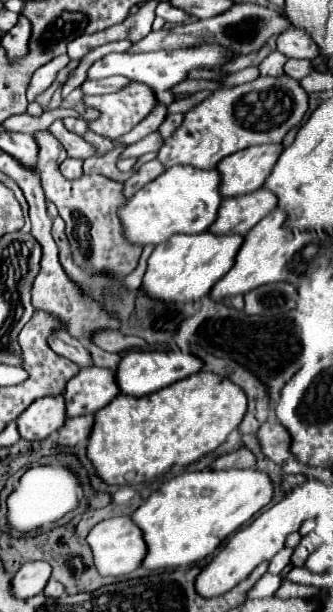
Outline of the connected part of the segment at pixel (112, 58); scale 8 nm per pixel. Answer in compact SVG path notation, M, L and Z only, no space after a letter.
M203 44L197 48L187 50L159 50L159 52L147 52L147 54L107 54L101 60L97 60L89 68L89 78L107 78L107 76L125 76L135 82L143 82L151 86L157 94L157 100L163 104L171 104L171 88L185 80L187 72L193 68L221 68L225 62L225 48L219 48L217 44Z

